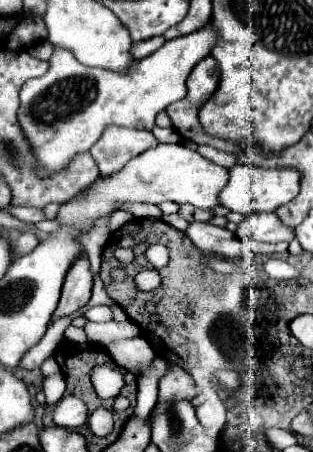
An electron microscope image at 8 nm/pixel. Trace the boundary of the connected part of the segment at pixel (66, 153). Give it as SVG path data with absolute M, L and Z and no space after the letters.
M208 21L208 25L190 35L166 41L152 55L134 59L126 73L90 69L82 65L72 51L54 47L46 75L24 83L18 111L18 121L36 151L42 173L64 169L76 153L88 151L110 125L152 131L156 115L186 95L190 71L212 53L216 43L218 31L212 21Z

